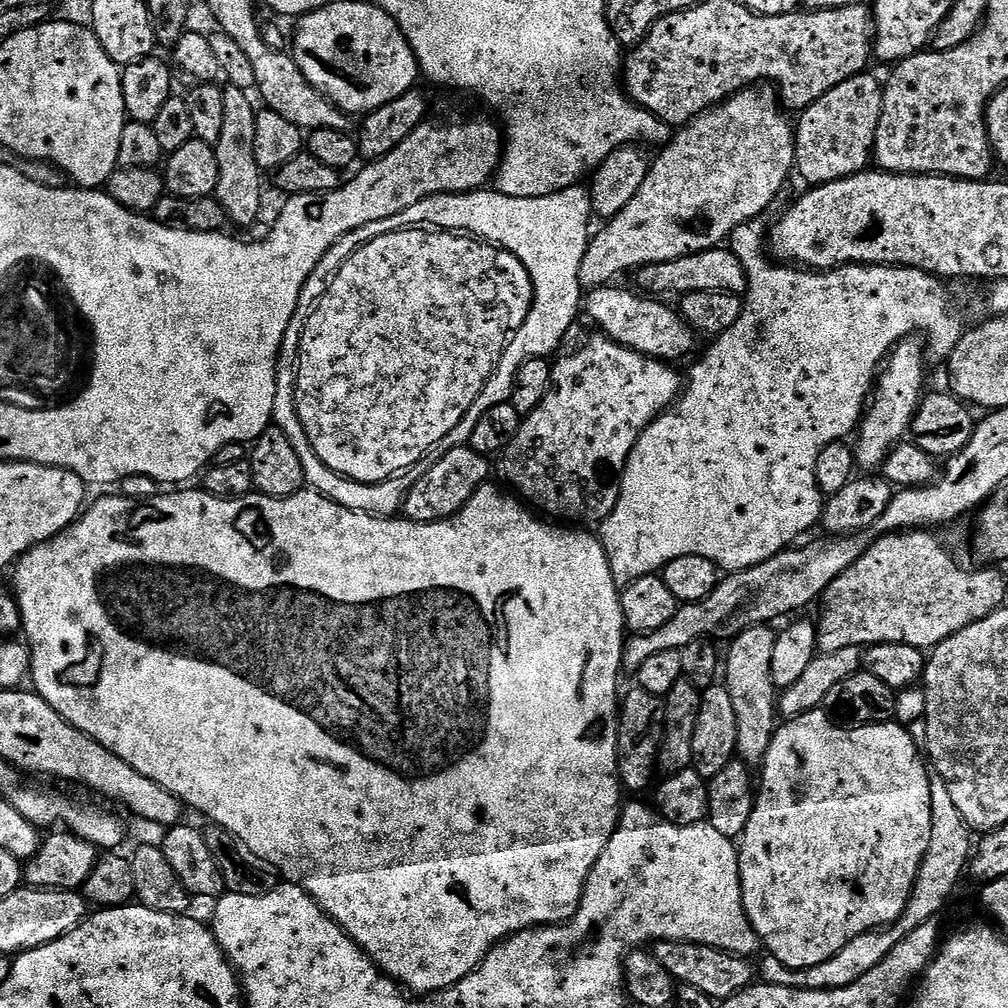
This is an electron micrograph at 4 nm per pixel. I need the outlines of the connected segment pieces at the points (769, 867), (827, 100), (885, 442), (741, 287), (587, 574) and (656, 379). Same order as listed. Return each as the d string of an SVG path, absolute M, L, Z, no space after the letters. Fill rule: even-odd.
M807 712L785 719L777 727L760 770L756 805L750 814L750 822L746 822L744 835L738 840L740 889L744 909L767 955L791 969L820 966L834 958L848 942L858 938L858 934L887 929L904 913L920 863L926 854L926 846L930 846L930 768L917 745L915 735L903 724L896 723L893 728L868 728L865 732L836 732L836 728L832 728L832 724L824 720L824 716L811 716Z
M861 74L834 86L818 102L814 102L809 108L799 113L794 124L796 138L796 163L795 171L805 180L805 185L829 184L835 180L841 180L847 176L856 176L865 171L873 159L872 147L878 130L878 122L882 114L882 102L884 101L884 89L871 74Z
M916 338L900 341L890 353L886 367L879 373L874 384L855 437L854 451L856 463L861 469L876 470L883 465L884 459L893 447L905 439L912 424L912 415L920 404L924 388L924 368L926 352ZM921 391L921 392L920 392ZM860 432L860 437L859 436Z
M717 246L674 261L642 266L635 271L637 289L650 296L667 296L674 292L685 296L691 292L726 292L745 295L748 290L748 276L745 268L730 248Z
M489 482L489 483L486 483L486 484L484 484L484 485L482 485L482 486L481 486L481 488L480 488L480 489L478 489L478 490L477 490L477 492L475 492L475 493L474 493L474 495L473 495L473 496L472 496L472 497L471 497L471 498L470 498L470 502L466 502L466 506L462 506L462 510L461 510L461 511L460 511L460 512L457 512L457 513L456 513L456 515L454 515L454 516L452 516L452 517L450 517L450 518L449 518L449 520L436 520L436 521L435 521L435 522L434 522L434 523L432 523L432 524L415 524L415 523L414 523L414 522L410 522L410 521L409 521L409 520L406 520L406 519L403 519L403 518L385 518L385 517L382 517L382 516L378 516L378 515L375 515L375 514L373 514L373 513L372 513L372 512L371 512L371 511L368 511L368 512L369 512L369 513L368 513L368 512L351 512L351 510L350 510L350 509L348 509L348 508L343 508L343 506L342 506L342 505L340 505L340 504L335 504L335 502L334 502L334 501L332 501L332 498L329 498L329 497L328 497L328 496L327 496L327 495L325 495L325 493L324 493L324 492L323 492L323 491L320 491L320 490L305 490L305 491L302 491L302 492L298 492L298 493L296 493L296 495L294 495L294 496L286 496L286 497L283 497L283 498L277 498L277 497L275 497L275 496L262 496L262 495L259 495L259 494L253 494L253 495L250 495L250 496L243 496L243 497L242 497L242 498L234 498L234 499L233 499L233 500L227 500L227 499L226 499L226 498L218 498L218 497L217 497L217 496L215 496L215 495L214 495L214 494L210 494L210 493L209 493L209 492L205 492L205 491L203 491L203 490L201 490L201 489L200 489L200 488L199 488L199 487L196 487L196 488L197 488L197 489L196 489L196 488L188 488L188 487L185 487L185 488L184 488L184 489L183 489L183 490L164 490L164 491L161 491L161 493L160 493L160 495L158 495L158 496L155 496L155 497L154 497L154 498L146 498L146 499L145 499L145 500L139 500L139 499L138 499L138 498L126 498L126 497L125 497L125 496L121 496L121 495L119 495L119 494L113 494L113 496L104 496L104 497L102 497L102 498L101 498L101 500L96 500L96 501L94 501L94 502L93 502L93 504L92 504L92 501L91 501L91 503L89 503L89 504L88 504L88 505L87 505L87 508L86 508L86 511L85 511L85 512L84 512L84 513L83 513L83 515L81 515L81 516L80 516L80 517L79 517L79 518L78 518L78 519L77 519L77 520L75 520L75 521L74 521L74 522L73 522L73 523L72 523L72 525L71 525L71 526L70 526L70 527L69 527L69 528L66 528L66 529L64 529L64 531L63 531L63 532L59 532L59 533L58 533L58 534L57 534L57 536L55 536L55 538L53 538L53 539L52 539L52 540L47 540L47 541L46 541L46 542L42 542L42 543L41 543L41 544L39 544L39 545L38 545L38 546L34 546L34 547L33 547L33 548L32 548L32 549L30 549L30 550L29 550L29 552L25 552L25 553L24 553L24 555L23 555L23 556L21 556L21 557L20 557L20 559L19 559L19 560L17 560L17 561L16 561L16 563L15 563L15 565L14 565L14 573L15 573L15 572L16 572L16 588L15 588L15 587L14 587L14 595L15 595L15 597L16 597L16 601L17 601L17 602L18 602L18 604L19 604L19 606L20 606L20 609L21 609L21 610L22 610L22 622L23 622L23 623L24 623L24 627L23 627L23 629L22 629L22 636L23 636L23 639L24 639L24 640L25 640L25 641L26 641L26 643L27 643L27 645L28 645L28 647L29 647L29 649L30 649L30 651L31 651L31 654L32 654L32 670L31 670L31 673L30 673L30 680L31 680L31 683L33 683L33 682L34 682L34 683L36 683L36 685L34 685L34 688L35 688L35 691L36 691L36 692L37 692L37 693L38 693L38 694L39 694L39 695L40 695L40 697L42 697L42 699L44 699L44 701L45 701L45 702L46 702L46 703L47 703L47 704L48 704L48 705L50 705L50 707L52 707L52 708L53 708L53 709L54 709L54 710L58 710L58 714L59 714L59 715L60 715L60 716L61 716L61 717L62 717L62 718L66 718L66 722L70 722L70 723L71 723L71 724L73 724L73 726L75 726L75 728L77 728L77 729L78 729L78 730L82 730L82 731L83 731L83 732L84 732L84 733L85 733L85 734L86 734L86 735L87 735L87 736L89 736L89 737L90 737L90 738L94 738L94 739L95 739L95 740L97 740L97 742L99 742L99 744L101 744L101 745L102 745L102 746L106 746L106 750L110 750L110 751L111 751L111 752L113 752L113 753L114 753L114 754L118 754L118 758L122 758L122 762L130 762L130 766L134 766L134 768L135 768L135 769L136 769L136 770L138 770L138 772L139 772L139 773L140 773L140 774L142 774L142 775L143 775L143 776L146 776L146 777L148 777L148 778L150 778L150 779L151 779L151 780L154 780L154 781L156 781L156 782L158 782L158 784L159 784L159 785L160 785L160 786L162 786L162 787L163 787L163 788L166 788L166 789L168 789L168 790L170 790L170 792L171 792L171 793L172 793L172 794L174 794L174 795L175 795L175 796L177 796L177 797L179 797L179 799L180 799L180 800L181 800L181 803L182 803L182 804L184 804L184 805L186 805L186 806L187 806L187 807L188 807L188 808L189 808L189 809L191 809L191 811L192 811L192 808L193 808L193 810L194 810L194 811L196 811L196 812L201 812L201 814L202 814L202 815L204 815L204 816L209 816L209 817L208 817L208 818L207 818L207 819L208 819L208 820L209 820L209 821L211 821L211 823L214 823L214 824L217 824L217 825L218 825L218 826L222 826L222 827L223 827L223 828L225 828L225 829L226 829L226 830L230 830L230 831L231 831L231 832L232 832L232 833L234 833L234 834L235 834L235 836L237 836L237 837L238 837L238 838L242 838L242 842L246 842L246 846L250 846L250 850L254 850L254 854L258 854L258 858L262 858L262 859L263 859L263 860L265 860L265 861L266 861L266 863L268 863L268 864L271 864L271 865L272 865L272 867L273 867L273 868L275 868L275 869L276 869L276 871L277 871L277 872L279 872L279 873L280 873L280 875L281 875L281 877L283 877L283 879L284 879L284 880L285 880L285 881L287 881L287 883L290 883L290 884L296 884L296 885L297 885L297 886L298 886L298 887L299 887L299 888L301 888L301 889L302 889L302 890L306 890L306 891L307 891L307 892L308 892L308 893L309 893L309 894L310 894L310 895L312 895L312 897L314 897L314 899L316 899L316 901L317 901L317 902L318 902L318 906L319 906L319 907L320 907L320 908L321 908L321 910L323 910L323 912L324 912L324 913L326 913L326 915L328 915L328 916L329 916L329 918L331 918L331 919L332 919L332 921L334 921L334 923L335 923L335 924L336 924L336 925L337 925L337 926L339 926L339 928L340 928L340 929L342 929L342 931L344 931L344 932L345 932L345 934L347 934L347 935L348 935L348 937L350 937L350 938L351 938L351 940L352 940L352 941L354 941L354 943L356 943L356 944L357 944L357 945L358 945L358 946L359 946L359 948L361 948L361 950L362 950L362 951L364 951L364 953L366 953L366 955L367 955L367 956L368 956L368 957L369 957L369 958L370 958L370 959L371 959L371 960L375 960L375 962L376 962L376 967L377 967L377 968L379 968L379 969L380 969L380 971L381 971L381 972L383 972L383 973L384 973L384 975L386 975L386 976L389 976L389 978L391 978L391 980L394 980L394 981L397 981L397 982L398 982L398 983L399 983L399 985L400 985L400 987L401 987L401 989L404 989L404 990L407 990L407 991L408 991L408 992L409 992L409 993L412 993L412 994L431 994L431 993L434 993L434 992L445 992L445 990L446 990L446 989L447 989L447 988L449 988L449 987L450 987L450 986L454 986L454 985L455 985L455 984L457 984L457 983L458 983L458 982L462 982L462 978L466 978L466 977L467 977L467 976L468 976L468 975L469 975L469 974L471 974L471 973L472 973L472 972L473 972L473 970L475 970L475 968L476 968L476 967L477 967L477 966L479 966L479 964L480 964L480 963L481 963L481 962L482 962L482 961L483 961L483 960L484 960L484 959L485 959L485 958L486 958L486 954L487 954L487 953L488 953L488 952L489 952L489 950L490 950L490 949L491 949L491 948L492 948L492 947L494 947L494 946L495 946L495 945L496 945L496 944L499 944L499 943L500 943L500 941L502 941L502 940L504 940L504 939L505 939L505 938L507 938L507 936L512 936L512 935L514 935L514 933L516 933L516 932L521 932L521 931L522 931L522 930L526 930L526 929L527 929L527 928L542 928L542 927L545 927L545 926L547 926L547 925L550 925L550 924L563 924L563 923L564 923L564 921L566 921L566 920L569 920L569 918L570 918L570 917L571 917L571 916L573 916L573 914L574 914L574 913L575 913L575 912L576 912L576 911L577 911L577 910L578 910L578 906L579 906L579 905L580 905L580 899L581 899L581 898L582 898L582 894L583 894L583 893L584 893L584 886L585 886L585 884L587 884L587 882L588 882L588 875L589 875L589 874L590 874L590 870L591 870L591 869L592 869L592 867L593 867L593 866L594 866L594 862L598 862L598 858L599 858L599 857L600 857L600 855L601 855L601 854L602 854L602 850L606 850L606 842L610 842L610 838L611 838L611 837L612 837L612 835L613 835L613 834L614 834L614 830L615 830L615 829L616 829L616 824L617 824L617 823L618 823L618 822L619 822L619 820L620 820L620 813L621 813L621 811L622 811L622 799L621 799L621 800L620 800L620 792L621 792L621 793L622 793L622 785L621 785L621 783L620 783L620 777L619 777L619 776L617 776L617 775L616 775L616 725L617 725L617 723L618 723L618 692L617 692L617 696L616 696L616 679L618 679L618 678L619 678L619 676L620 676L620 672L621 672L621 673L622 673L622 663L623 663L623 657L624 657L624 646L625 646L625 643L626 643L626 629L625 629L625 627L624 627L624 619L623 619L623 618L622 618L622 610L621 610L621 609L620 609L620 594L621 594L621 589L620 589L620 588L619 588L619 587L618 587L618 585L617 585L617 582L616 582L616 579L615 579L615 578L614 578L614 577L613 577L613 576L612 576L612 571L611 571L611 570L610 570L610 566L609 566L609 565L608 565L608 559L607 559L607 558L606 558L606 554L605 554L605 553L604 553L604 547L602 547L602 546L601 546L601 545L600 545L600 541L599 541L599 539L597 539L597 537L596 537L596 536L595 536L595 535L593 535L593 533L592 533L592 536L591 536L591 534L590 534L590 533L588 533L588 532L591 532L591 531L588 531L588 530L573 530L573 529L572 529L572 528L571 528L571 527L568 527L568 526L552 526L552 527L556 527L556 528L547 528L547 526L546 526L546 525L544 525L544 524L543 524L543 522L544 522L544 523L545 523L545 521L544 521L544 520L543 520L543 519L540 519L540 518L537 518L537 517L536 517L536 516L535 516L535 515L533 515L533 513L532 513L532 512L531 512L531 511L529 511L529 509L528 509L528 508L527 508L527 507L525 507L525 505L524 505L524 504L523 504L523 503L521 503L521 501L520 501L520 500L519 500L519 499L517 499L517 497L516 497L516 496L515 496L515 495L512 495L512 494L509 494L509 493L508 493L508 492L507 492L507 491L505 491L505 492L506 492L506 493L504 493L504 492L503 492L503 490L502 490L502 489L500 489L500 488L495 488L495 486L494 486L494 484L495 484L495 483L492 483L492 482Z
M595 334L577 352L572 352L569 356L564 356L560 361L552 364L552 385L548 387L548 393L542 403L535 408L529 416L523 417L520 422L520 429L514 434L514 438L503 452L499 453L500 468L504 471L506 479L512 483L511 491L515 493L521 501L527 502L537 513L543 514L545 517L553 516L553 521L567 522L572 526L599 526L603 524L614 510L614 506L618 502L618 494L620 493L620 473L624 471L628 455L632 453L632 447L638 442L638 438L653 422L659 418L664 411L671 408L676 403L682 392L682 376L675 372L675 367L669 366L663 360L655 360L649 356L638 354L634 350L630 350L621 344L615 344L613 340L608 339L603 334Z

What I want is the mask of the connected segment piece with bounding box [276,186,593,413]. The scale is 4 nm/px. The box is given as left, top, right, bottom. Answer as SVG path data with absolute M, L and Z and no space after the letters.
M573 186L542 198L510 198L495 190L443 192L430 198L422 198L422 202L414 202L414 206L410 206L410 210L402 210L402 214L382 218L382 222L363 224L358 226L358 230L350 230L345 236L338 238L338 242L334 242L334 246L330 246L330 250L322 254L322 262L314 266L314 274L306 278L302 294L298 298L298 306L290 318L290 326L286 326L280 354L276 358L276 398L279 411L281 413L293 411L296 365L300 362L300 343L304 327L308 315L312 313L316 302L322 298L322 294L330 286L338 270L357 250L369 244L374 238L417 226L431 226L436 230L467 234L486 244L495 244L496 247L514 254L514 258L522 262L532 283L532 308L520 327L519 334L511 337L510 346L505 348L500 356L500 362L496 365L490 381L491 387L511 389L516 371L526 359L525 354L548 354L544 352L554 351L560 344L560 335L575 322L576 311L578 313L581 311L580 266L588 249L590 239L588 216L591 217L593 211L589 189L580 187Z

